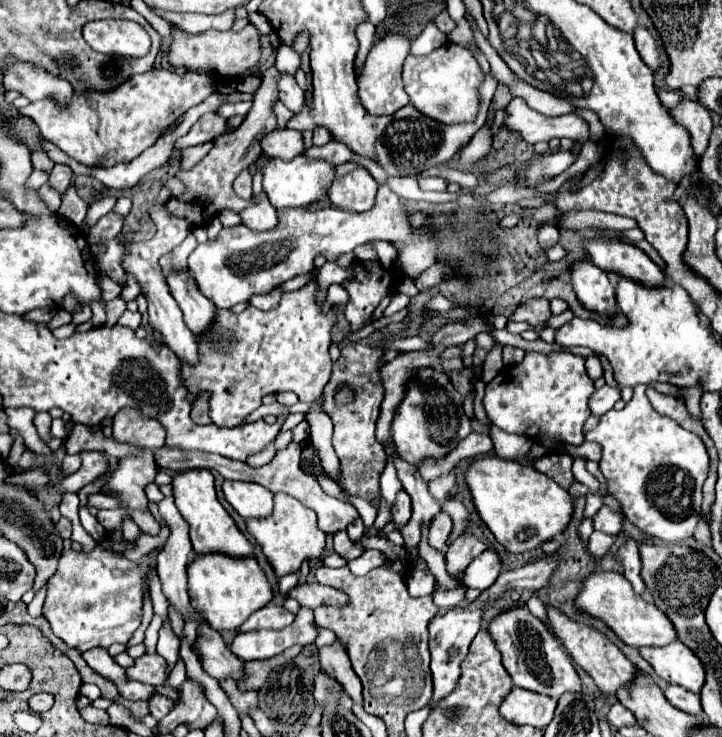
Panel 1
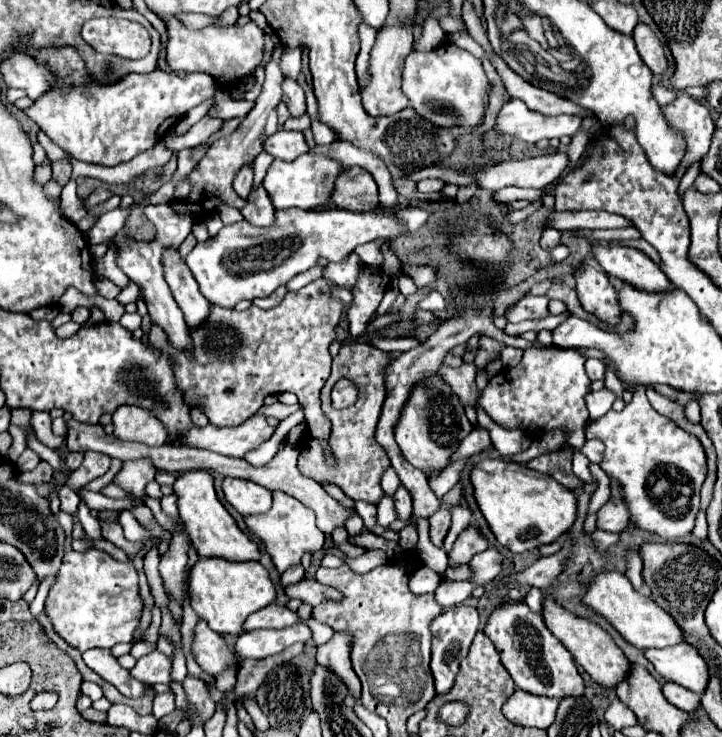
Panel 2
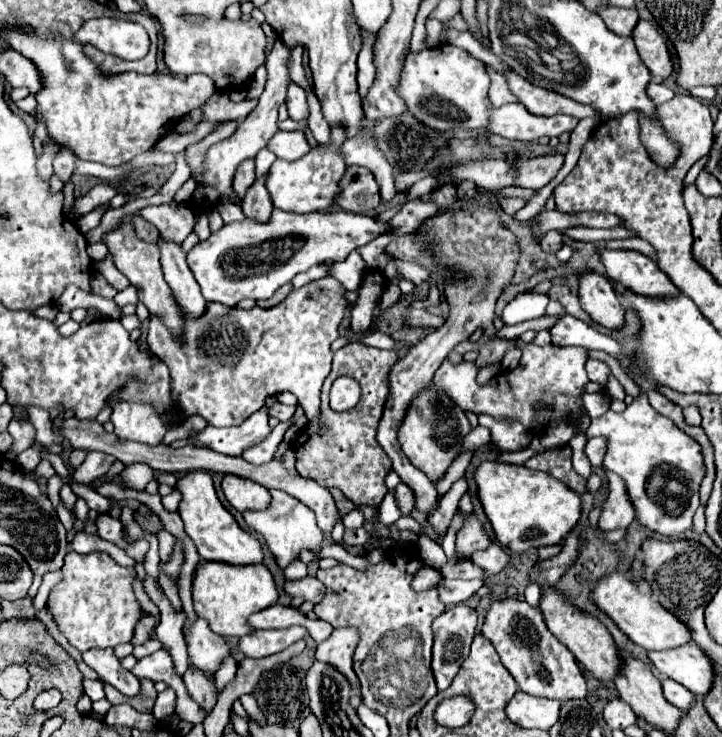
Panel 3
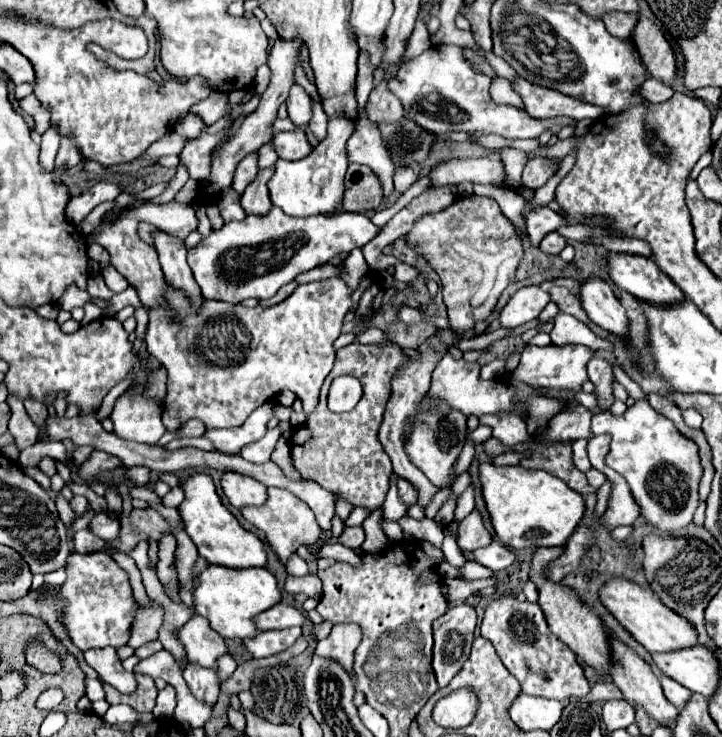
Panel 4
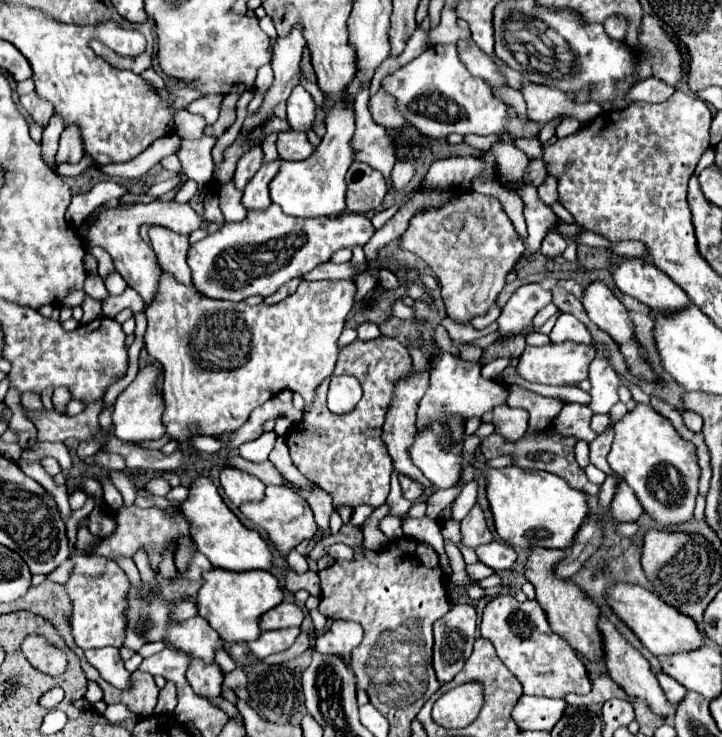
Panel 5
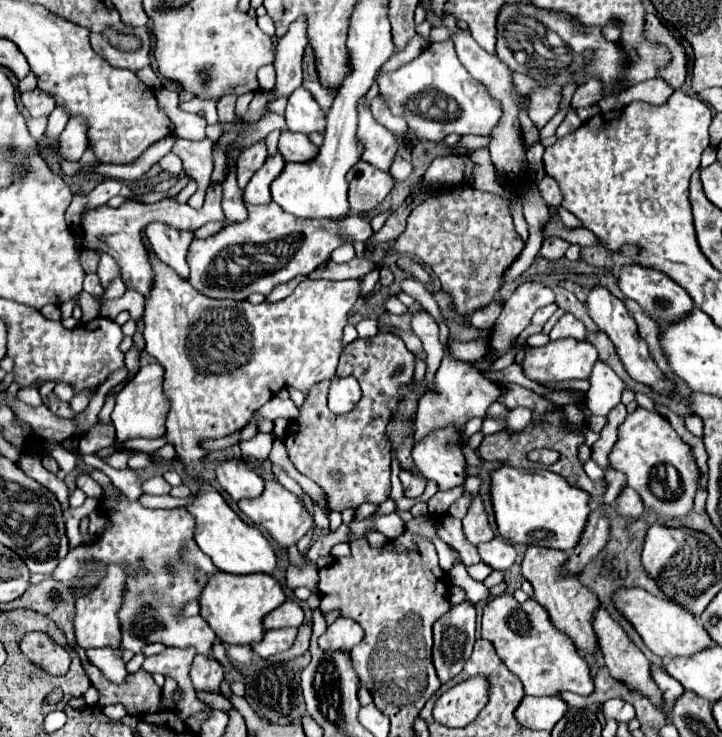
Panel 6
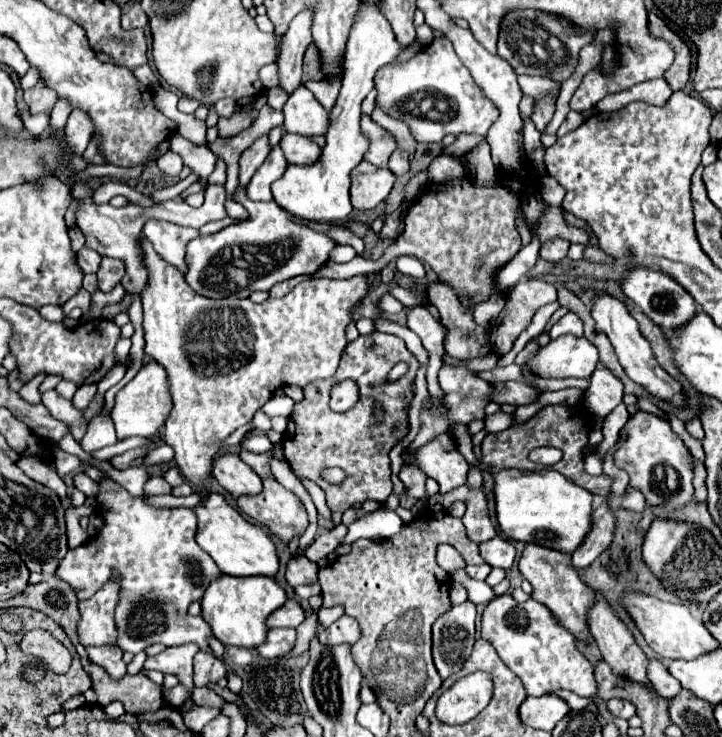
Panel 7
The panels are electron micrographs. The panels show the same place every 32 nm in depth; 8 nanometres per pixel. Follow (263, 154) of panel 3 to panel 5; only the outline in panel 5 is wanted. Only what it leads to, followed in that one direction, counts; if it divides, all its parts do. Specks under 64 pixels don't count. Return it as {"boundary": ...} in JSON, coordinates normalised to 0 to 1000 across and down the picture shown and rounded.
{"boundary":[[[378,179],[373,182],[363,194],[363,204],[366,206],[366,214],[363,223],[370,223],[371,220],[382,217],[385,213],[385,206],[382,201],[385,180]]]}

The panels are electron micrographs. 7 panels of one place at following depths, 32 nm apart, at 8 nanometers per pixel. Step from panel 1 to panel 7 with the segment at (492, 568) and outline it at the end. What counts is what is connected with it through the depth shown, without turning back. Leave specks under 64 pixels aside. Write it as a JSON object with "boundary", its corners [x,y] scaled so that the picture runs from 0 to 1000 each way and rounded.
{"boundary":[[[687,727],[681,733],[673,733],[665,738],[665,754],[679,765],[690,771],[706,771],[715,757],[715,744],[701,733],[698,727]]]}

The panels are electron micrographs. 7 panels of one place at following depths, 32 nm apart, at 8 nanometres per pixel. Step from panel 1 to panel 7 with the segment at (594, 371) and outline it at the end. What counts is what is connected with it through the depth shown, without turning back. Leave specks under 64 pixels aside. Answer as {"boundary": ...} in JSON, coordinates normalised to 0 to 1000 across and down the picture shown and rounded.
{"boundary":[[[828,494],[825,505],[817,513],[817,526],[809,532],[812,554],[837,567],[861,545],[861,518],[834,494]]]}

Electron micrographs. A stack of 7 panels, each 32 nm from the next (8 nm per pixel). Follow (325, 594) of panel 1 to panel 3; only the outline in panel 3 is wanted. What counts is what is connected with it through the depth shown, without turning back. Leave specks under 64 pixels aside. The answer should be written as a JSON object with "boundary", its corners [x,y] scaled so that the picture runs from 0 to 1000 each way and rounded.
{"boundary":[[[424,782],[424,784],[416,784],[416,787],[399,787],[393,792],[393,801],[402,809],[421,809],[424,814],[429,814],[435,820],[440,820],[443,811],[449,809],[449,795],[435,782]]]}

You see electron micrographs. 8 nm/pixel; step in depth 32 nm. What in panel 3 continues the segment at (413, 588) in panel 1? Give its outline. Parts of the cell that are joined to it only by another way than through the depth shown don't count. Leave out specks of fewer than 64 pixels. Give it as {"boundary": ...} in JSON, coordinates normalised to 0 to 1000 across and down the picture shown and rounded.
{"boundary":[[[593,768],[593,771],[584,771],[584,773],[576,779],[573,795],[576,795],[579,801],[587,801],[587,798],[598,798],[598,795],[604,795],[609,787],[612,787],[609,776]]]}

